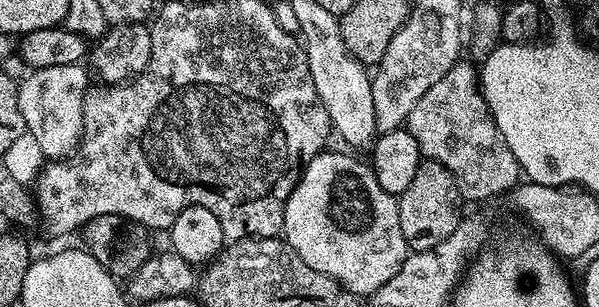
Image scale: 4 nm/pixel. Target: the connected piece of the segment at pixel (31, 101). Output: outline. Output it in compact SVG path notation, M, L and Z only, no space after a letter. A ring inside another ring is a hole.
M81 64L77 65L53 65L50 68L43 68L34 70L28 73L28 77L20 81L19 92L18 92L18 104L20 105L21 114L27 121L28 135L36 142L38 150L41 151L43 156L49 160L63 160L70 157L73 153L78 151L78 146L82 141L83 136L83 124L84 124L84 98L89 89L89 81L87 82L87 74L83 70L84 67Z

